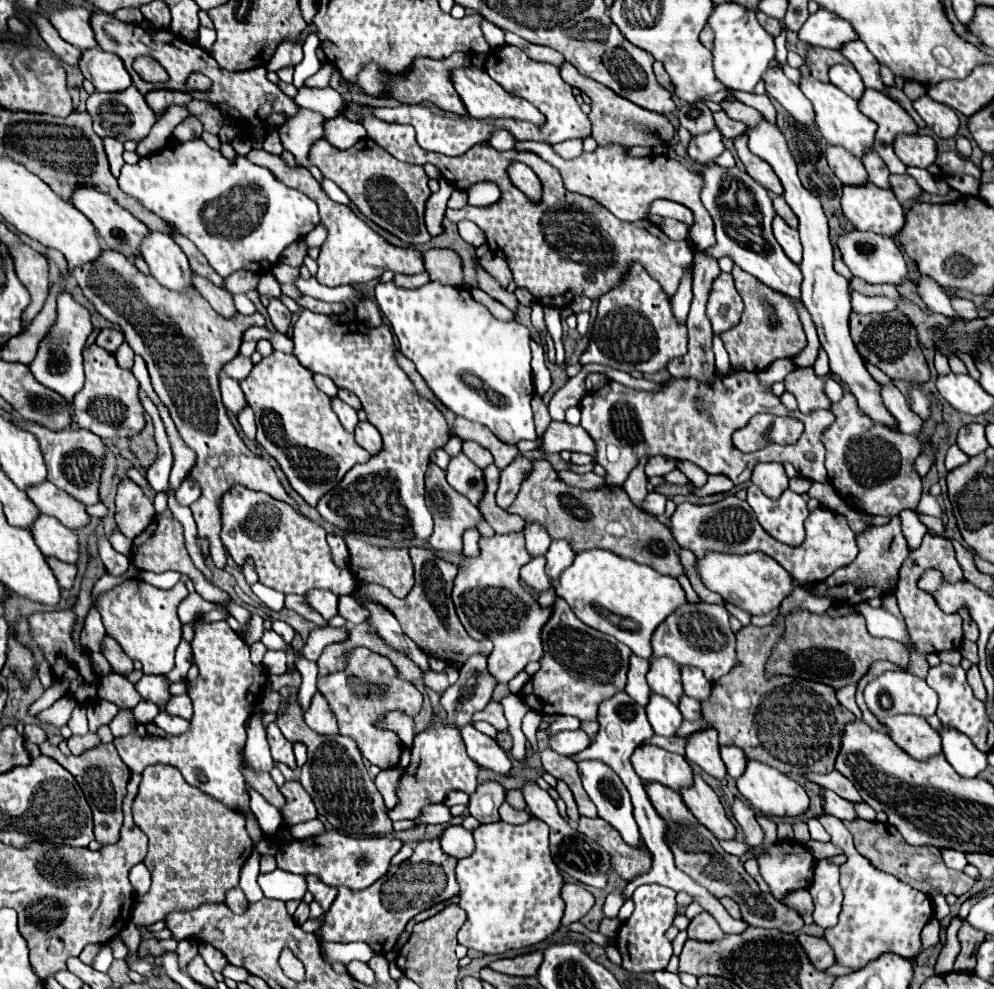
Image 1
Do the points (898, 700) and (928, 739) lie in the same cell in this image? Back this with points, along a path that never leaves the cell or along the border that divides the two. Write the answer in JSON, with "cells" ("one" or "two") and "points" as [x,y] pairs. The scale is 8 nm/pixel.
{"cells":"two","points":[[878,719],[889,718],[900,714],[915,714],[916,716],[921,716],[922,718],[925,718]]}

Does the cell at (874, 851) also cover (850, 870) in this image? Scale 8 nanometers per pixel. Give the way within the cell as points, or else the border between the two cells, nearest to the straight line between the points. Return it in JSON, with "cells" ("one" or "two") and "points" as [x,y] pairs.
{"cells":"two","points":[[845,824],[846,828],[852,833],[856,850],[862,856],[865,856],[870,861],[870,864],[873,864],[879,871],[894,876],[900,882]]}

